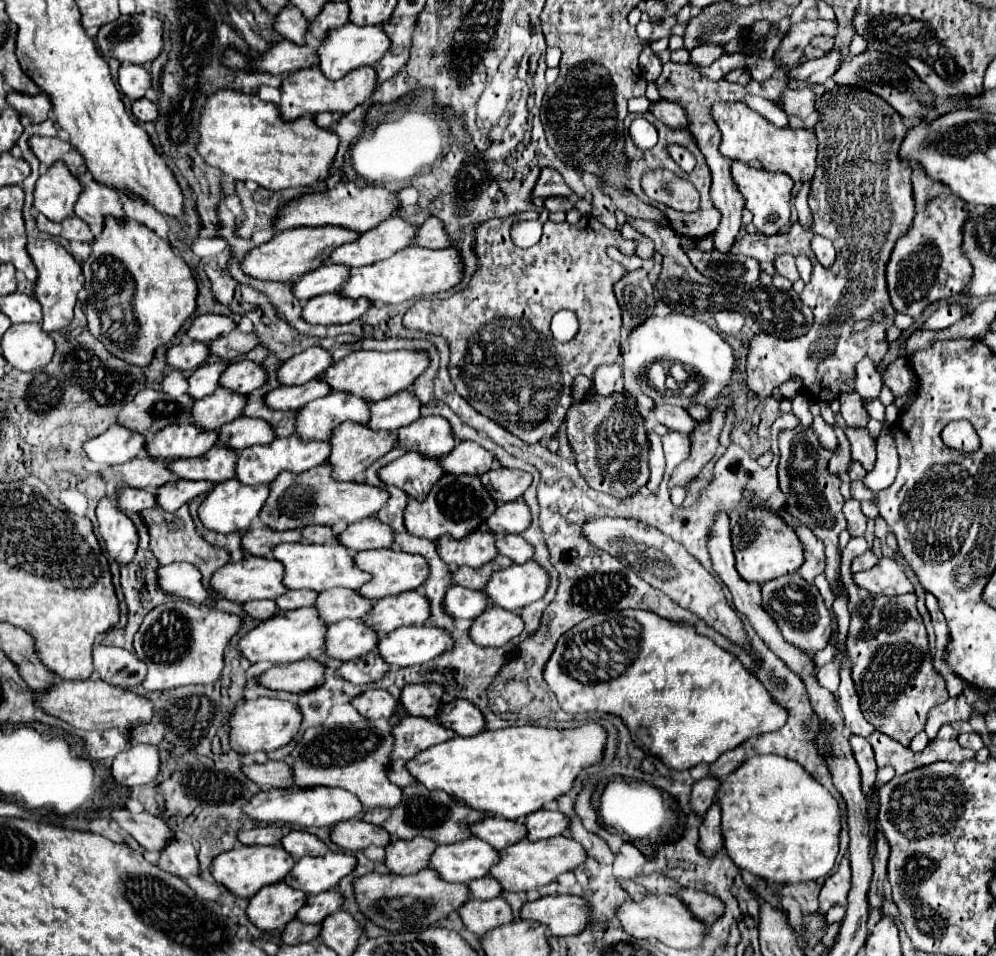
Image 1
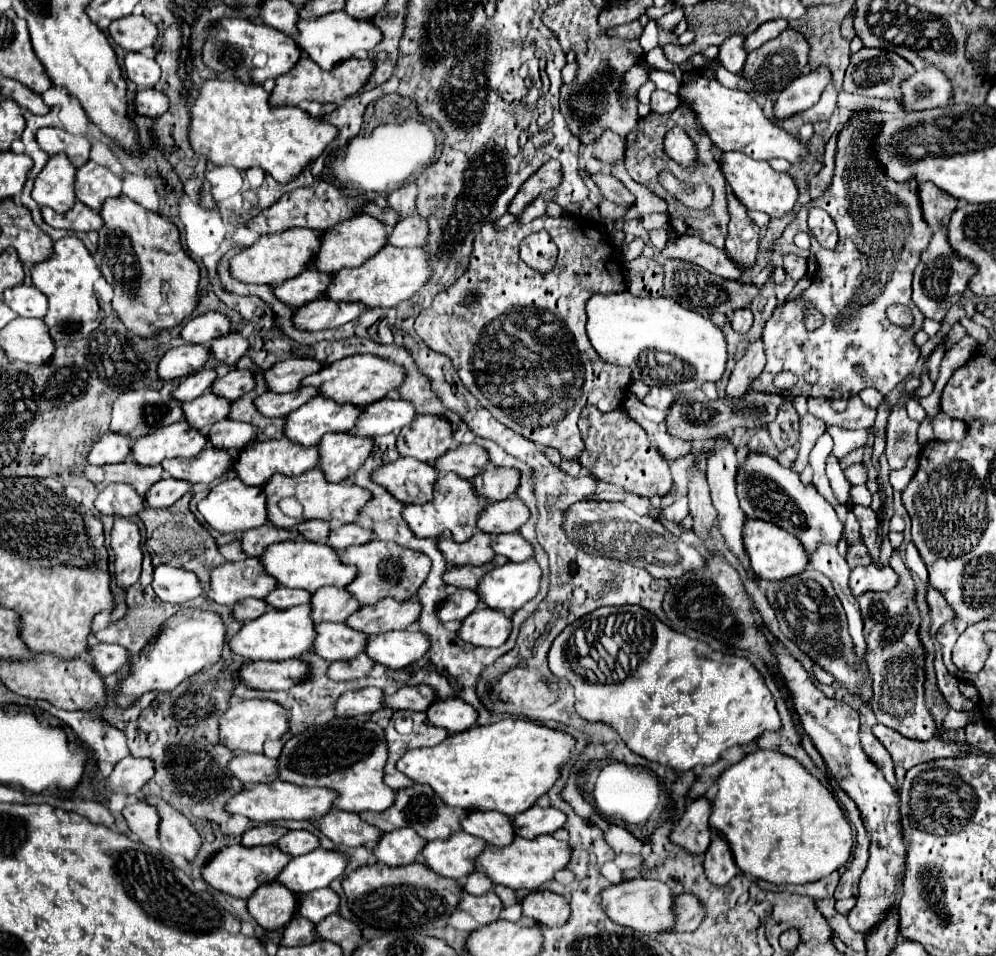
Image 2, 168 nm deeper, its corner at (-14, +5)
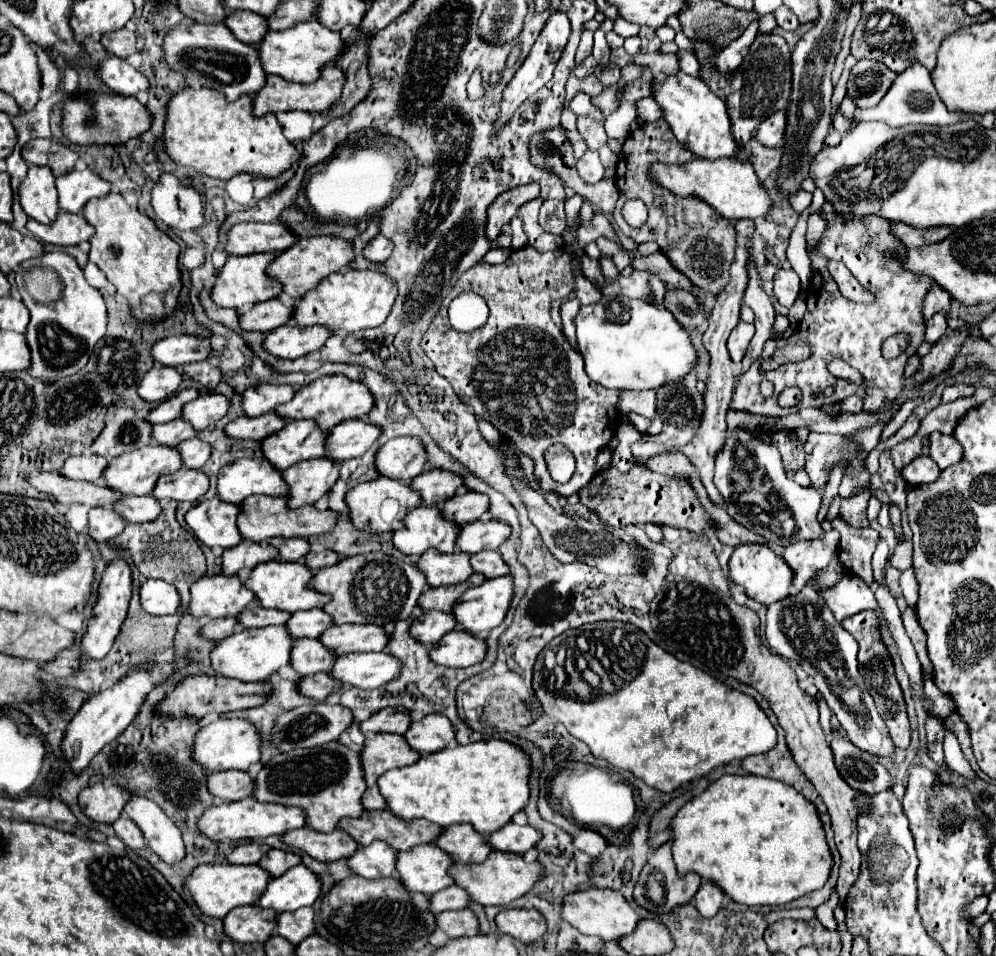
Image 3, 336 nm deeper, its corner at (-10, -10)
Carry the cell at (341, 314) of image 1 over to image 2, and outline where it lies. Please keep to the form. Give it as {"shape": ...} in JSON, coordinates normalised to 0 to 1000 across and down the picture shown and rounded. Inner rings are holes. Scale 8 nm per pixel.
{"shape":[[[317,313],[305,321],[299,321],[295,327],[295,340],[305,346],[323,346],[323,344],[333,344],[341,342],[365,327],[365,319],[345,319],[345,315],[325,315]]]}

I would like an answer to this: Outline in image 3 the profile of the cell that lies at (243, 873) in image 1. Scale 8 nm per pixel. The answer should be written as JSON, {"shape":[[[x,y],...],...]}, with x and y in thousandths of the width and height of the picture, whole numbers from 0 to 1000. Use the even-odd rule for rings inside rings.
{"shape":[[[201,904],[185,921],[185,927],[191,931],[197,948],[205,958],[225,960],[233,950],[257,946],[261,935],[271,923],[271,914],[261,906],[235,906],[235,904]]]}

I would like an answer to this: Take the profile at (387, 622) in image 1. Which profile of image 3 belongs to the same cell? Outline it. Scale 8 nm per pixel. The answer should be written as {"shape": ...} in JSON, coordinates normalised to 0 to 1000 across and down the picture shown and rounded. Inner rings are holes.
{"shape":[[[343,653],[327,657],[321,672],[339,686],[349,682],[384,682],[390,663],[376,653]]]}

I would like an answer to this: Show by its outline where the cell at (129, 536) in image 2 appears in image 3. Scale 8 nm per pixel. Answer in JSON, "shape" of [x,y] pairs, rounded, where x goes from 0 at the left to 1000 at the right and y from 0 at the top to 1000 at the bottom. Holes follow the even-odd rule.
{"shape":[[[124,586],[110,588],[108,594],[104,596],[104,607],[98,613],[98,628],[92,636],[92,646],[88,649],[88,657],[80,669],[80,680],[86,688],[100,690],[110,682],[110,678],[112,678],[112,674],[120,661],[120,655],[127,646],[131,623],[133,623],[133,603],[131,603],[129,590]]]}

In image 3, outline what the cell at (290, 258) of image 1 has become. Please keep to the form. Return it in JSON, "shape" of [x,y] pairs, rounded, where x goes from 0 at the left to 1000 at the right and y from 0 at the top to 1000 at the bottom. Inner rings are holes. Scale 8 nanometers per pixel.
{"shape":[[[251,266],[251,268],[229,268],[227,276],[221,280],[217,295],[211,303],[211,312],[215,318],[223,322],[235,322],[245,326],[259,316],[267,316],[277,312],[283,305],[283,297],[267,289],[267,278],[273,274],[275,266]]]}

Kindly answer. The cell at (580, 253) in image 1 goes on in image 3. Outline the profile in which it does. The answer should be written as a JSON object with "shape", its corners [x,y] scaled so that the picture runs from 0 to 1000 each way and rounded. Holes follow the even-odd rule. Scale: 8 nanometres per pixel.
{"shape":[[[526,257],[522,262],[516,262],[506,276],[492,278],[488,274],[480,274],[470,285],[466,285],[458,301],[448,310],[440,331],[436,333],[432,345],[426,349],[422,358],[430,374],[436,379],[438,389],[446,393],[450,400],[454,400],[460,416],[468,425],[472,425],[478,435],[496,444],[504,456],[508,456],[520,469],[524,469],[524,473],[536,481],[536,498],[540,500],[542,510],[546,515],[556,515],[562,519],[572,519],[584,513],[594,502],[598,475],[604,467],[612,462],[614,454],[620,448],[620,429],[618,429],[620,408],[610,408],[590,397],[582,368],[572,364],[566,347],[560,341],[556,341],[552,333],[552,318],[556,314],[570,310],[574,303],[580,305],[580,314],[584,318],[600,316],[604,310],[586,289],[580,289],[580,291],[574,289],[572,266],[568,262],[558,259],[554,264],[542,266],[534,257]],[[464,305],[476,305],[484,310],[492,322],[490,337],[474,347],[460,347],[450,337],[450,318]],[[552,464],[566,464],[578,479],[578,494],[574,502],[568,506],[556,504],[550,496],[550,490],[546,487],[546,471]]]}

